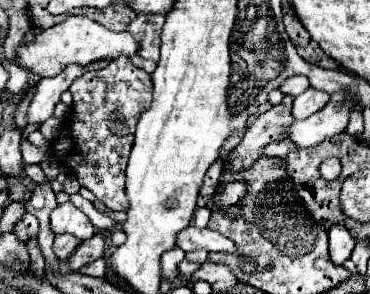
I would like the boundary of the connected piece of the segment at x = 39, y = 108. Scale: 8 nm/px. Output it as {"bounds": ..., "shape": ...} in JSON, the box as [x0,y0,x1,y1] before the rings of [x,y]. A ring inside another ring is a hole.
{"bounds":[27,60,109,126],"shape":[[[101,60],[97,64],[89,64],[87,68],[83,66],[69,66],[65,68],[61,74],[53,76],[53,78],[43,78],[37,82],[35,86],[35,94],[33,100],[29,102],[27,108],[27,126],[37,124],[41,126],[49,116],[53,116],[53,110],[57,106],[57,102],[61,100],[61,94],[71,86],[71,82],[81,76],[85,70],[95,70],[95,68],[105,68],[109,64],[109,60]]]}

